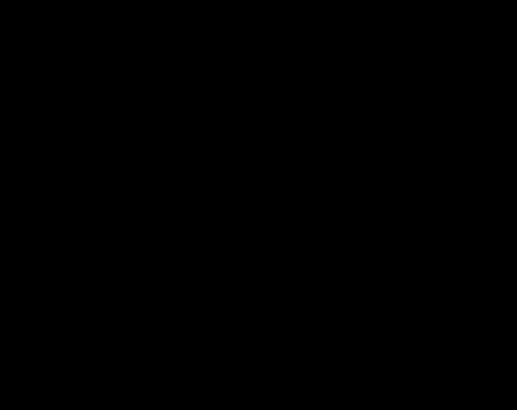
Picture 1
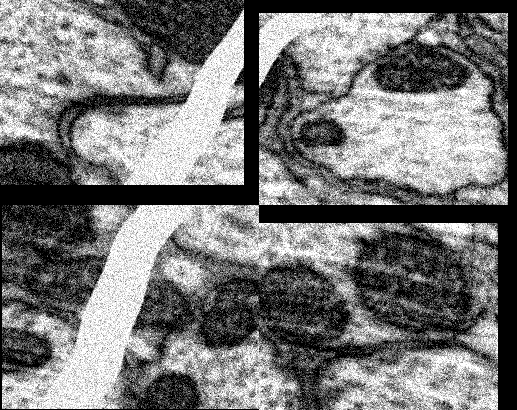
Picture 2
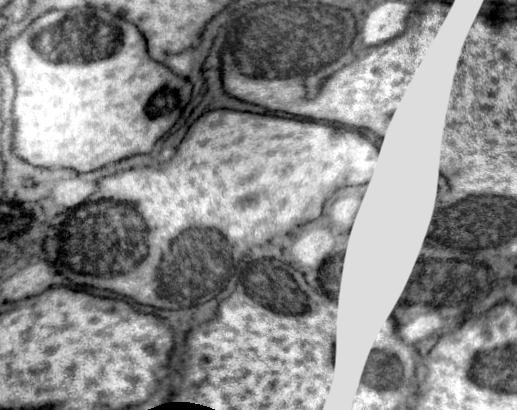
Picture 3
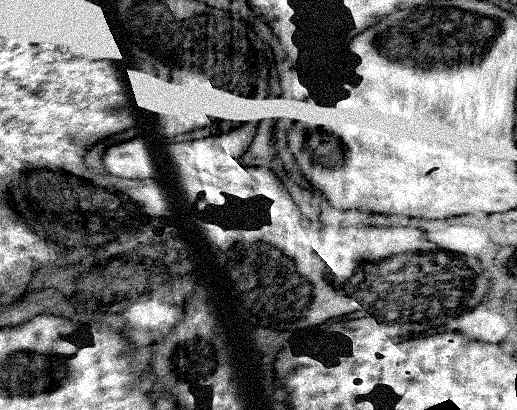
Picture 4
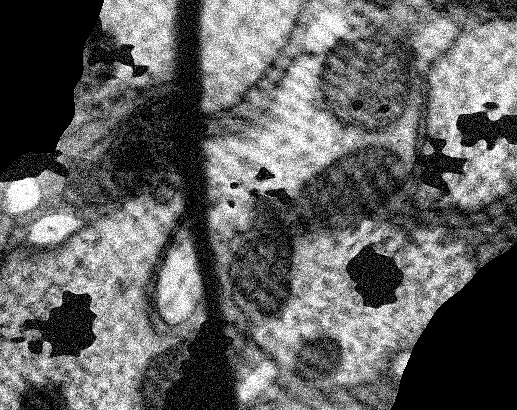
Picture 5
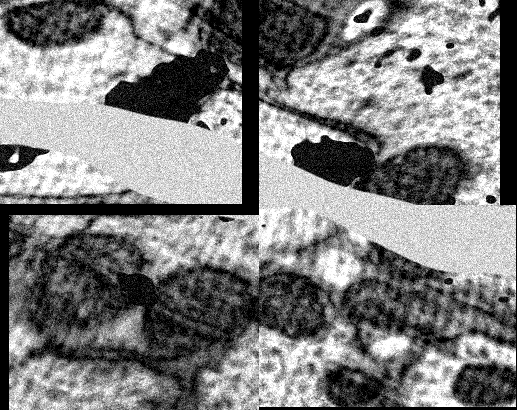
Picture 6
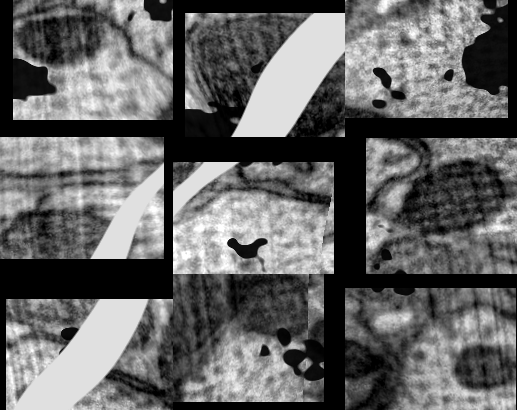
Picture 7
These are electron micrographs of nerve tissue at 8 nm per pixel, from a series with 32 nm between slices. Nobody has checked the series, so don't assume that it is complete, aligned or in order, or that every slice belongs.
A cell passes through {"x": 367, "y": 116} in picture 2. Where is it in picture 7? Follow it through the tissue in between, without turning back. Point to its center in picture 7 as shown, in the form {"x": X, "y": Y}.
{"x": 65, "y": 93}

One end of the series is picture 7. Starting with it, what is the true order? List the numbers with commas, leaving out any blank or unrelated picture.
7, 6, 5, 4, 3, 2

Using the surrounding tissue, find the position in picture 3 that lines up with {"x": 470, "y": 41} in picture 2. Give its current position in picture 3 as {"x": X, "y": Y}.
{"x": 28, "y": 6}

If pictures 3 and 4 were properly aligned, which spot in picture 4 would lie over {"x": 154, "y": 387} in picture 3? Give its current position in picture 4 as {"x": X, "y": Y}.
{"x": 283, "y": 409}

